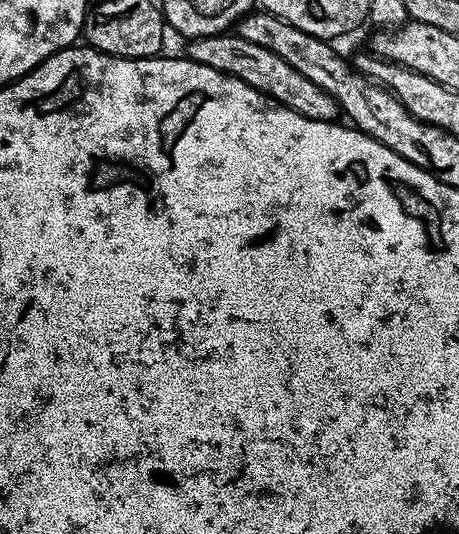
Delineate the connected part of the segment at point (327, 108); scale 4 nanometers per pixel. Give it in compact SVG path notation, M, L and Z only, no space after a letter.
M229 31L206 37L194 37L188 42L188 45L189 60L203 63L203 67L215 67L215 71L223 71L229 77L255 87L255 91L265 93L281 105L287 106L291 111L309 117L312 121L336 122L338 120L339 110L335 99L327 91L323 91L323 87L317 87L315 83L311 83L311 79L299 75L299 71L295 71L291 63L279 59L275 51L267 51L267 47L247 43L247 39Z

